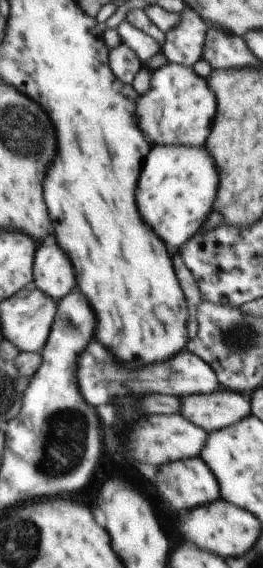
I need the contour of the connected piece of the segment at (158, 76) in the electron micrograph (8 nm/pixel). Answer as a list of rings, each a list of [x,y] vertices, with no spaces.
[[[177,63],[163,65],[151,78],[151,88],[139,96],[135,104],[139,130],[145,134],[149,144],[181,144],[201,148],[217,112],[217,98],[207,79],[198,76],[192,67]]]

